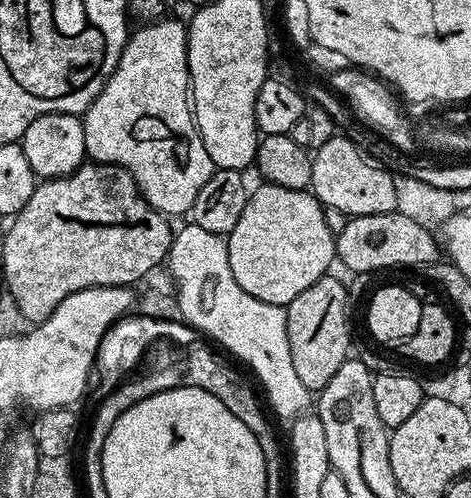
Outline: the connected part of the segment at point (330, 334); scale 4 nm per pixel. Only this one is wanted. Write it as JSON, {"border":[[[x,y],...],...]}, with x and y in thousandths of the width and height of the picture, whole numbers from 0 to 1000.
{"border":[[[692,556],[669,564],[626,604],[618,604],[605,616],[605,635],[609,637],[609,693],[618,701],[618,733],[626,733],[626,751],[635,765],[652,773],[658,789],[677,789],[711,757],[720,743],[720,733],[728,733],[732,723],[743,719],[741,705],[741,584],[715,560]]]}

